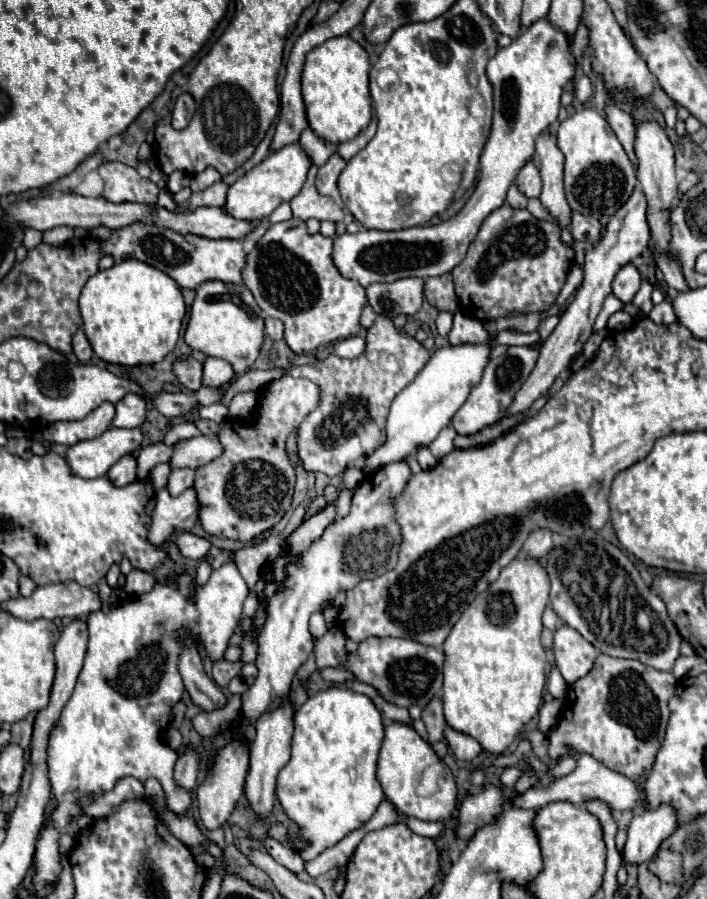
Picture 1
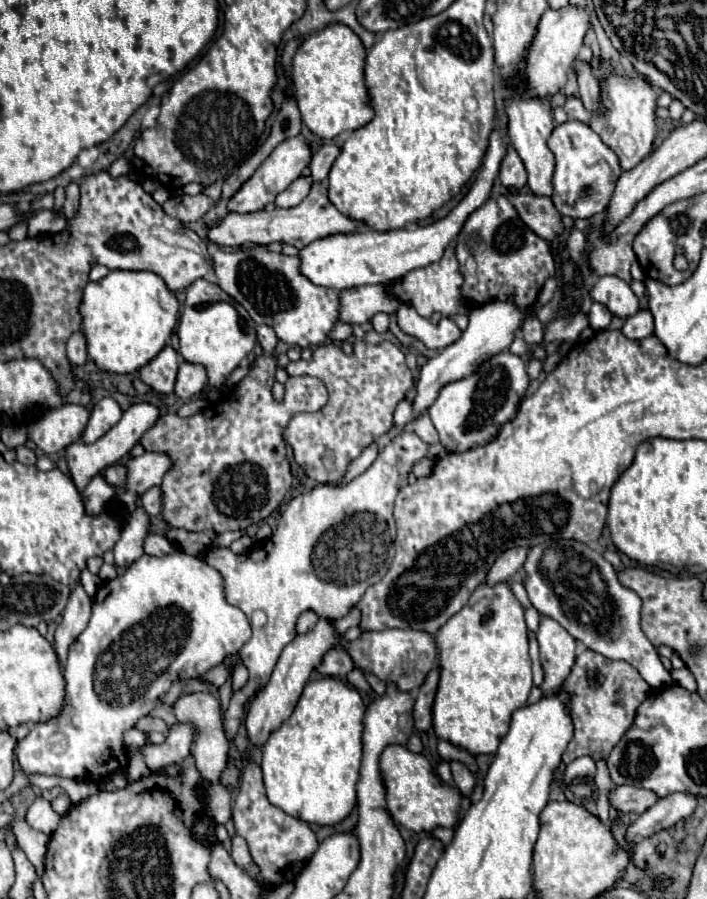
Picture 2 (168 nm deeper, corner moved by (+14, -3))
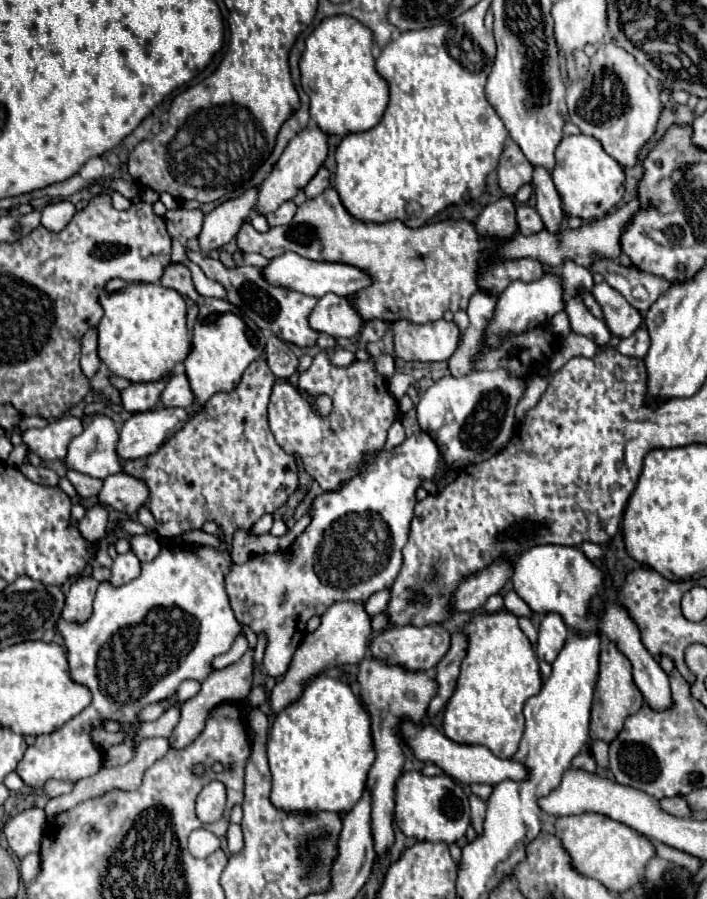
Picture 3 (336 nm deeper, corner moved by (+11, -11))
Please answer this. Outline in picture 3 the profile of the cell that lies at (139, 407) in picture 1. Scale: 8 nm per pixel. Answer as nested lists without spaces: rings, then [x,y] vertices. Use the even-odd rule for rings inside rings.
[[[96,413],[90,425],[68,445],[66,465],[98,479],[122,473],[122,461],[114,451],[116,441],[118,429],[114,421],[104,413]]]

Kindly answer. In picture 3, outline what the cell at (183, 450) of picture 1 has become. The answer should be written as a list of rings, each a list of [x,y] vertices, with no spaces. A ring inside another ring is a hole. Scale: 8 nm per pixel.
[[[116,473],[104,479],[98,501],[126,515],[134,515],[148,501],[148,485],[144,479],[132,477],[128,473]]]

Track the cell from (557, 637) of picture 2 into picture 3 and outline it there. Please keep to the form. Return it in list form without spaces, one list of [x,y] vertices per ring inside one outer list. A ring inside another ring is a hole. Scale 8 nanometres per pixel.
[[[548,613],[538,629],[538,647],[536,647],[538,659],[552,663],[560,653],[560,649],[564,647],[566,639],[568,639],[568,627],[564,625],[562,617],[556,613]]]

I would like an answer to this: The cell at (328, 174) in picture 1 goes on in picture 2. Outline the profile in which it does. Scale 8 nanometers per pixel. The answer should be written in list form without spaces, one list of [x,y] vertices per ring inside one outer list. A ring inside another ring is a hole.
[[[299,177],[299,179],[295,179],[285,191],[281,191],[277,195],[275,205],[281,207],[281,209],[291,209],[291,207],[299,205],[307,197],[307,193],[311,189],[311,183],[313,183],[311,177]]]

